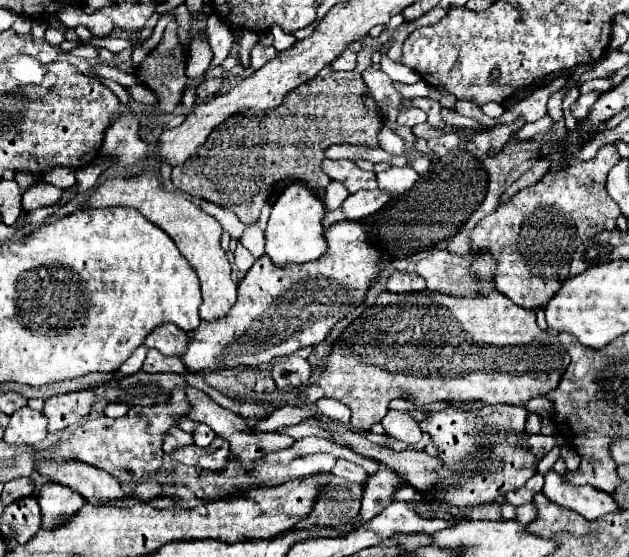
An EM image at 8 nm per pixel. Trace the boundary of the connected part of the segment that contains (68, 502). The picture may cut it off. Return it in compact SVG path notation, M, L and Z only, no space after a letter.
M46 482L40 488L38 504L44 516L42 528L54 528L60 526L60 522L66 522L72 514L76 514L84 506L84 498L64 484Z

